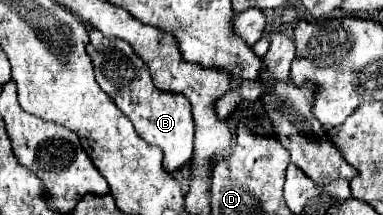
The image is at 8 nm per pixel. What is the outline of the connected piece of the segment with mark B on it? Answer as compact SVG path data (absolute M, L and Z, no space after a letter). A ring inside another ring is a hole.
M97 28L91 30L87 54L93 62L95 80L103 92L107 92L117 108L133 122L137 134L151 144L157 144L165 154L165 170L175 172L193 154L193 114L191 104L183 94L163 92L153 86L147 64L135 54L129 42L121 38L103 36Z

